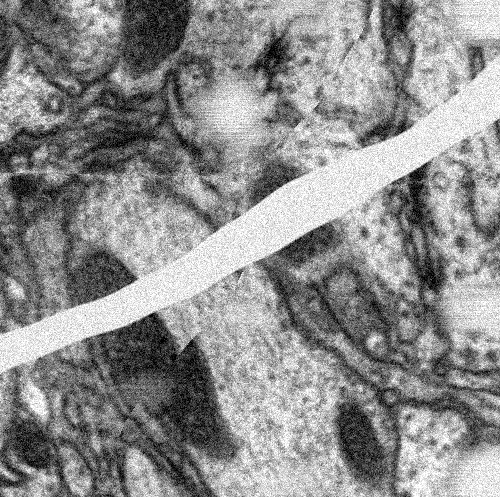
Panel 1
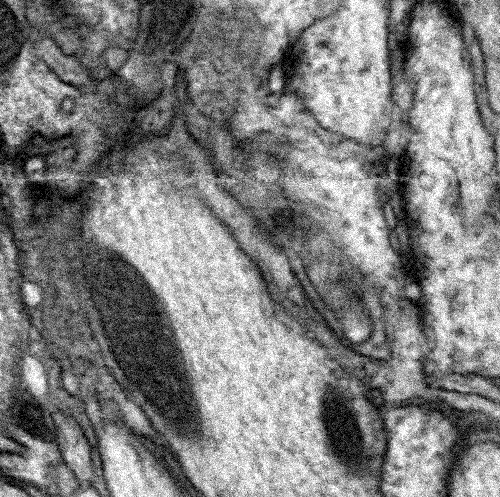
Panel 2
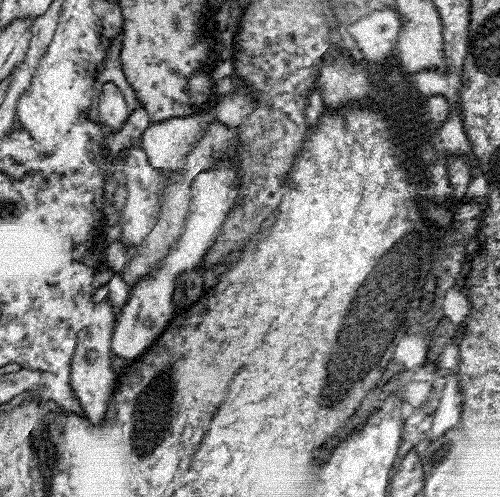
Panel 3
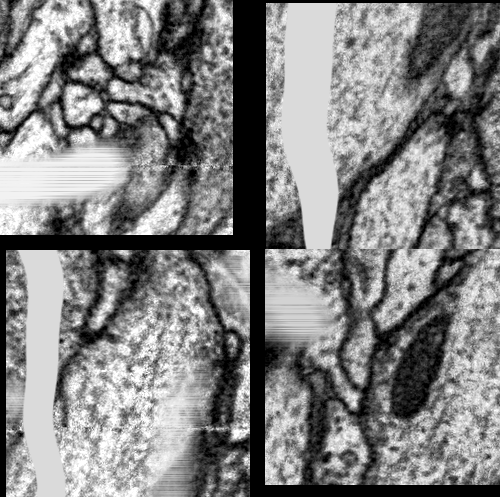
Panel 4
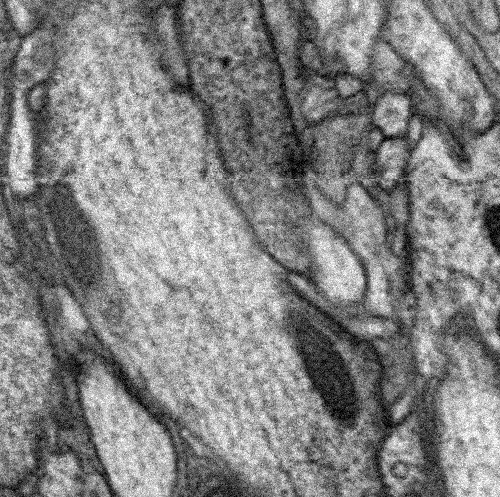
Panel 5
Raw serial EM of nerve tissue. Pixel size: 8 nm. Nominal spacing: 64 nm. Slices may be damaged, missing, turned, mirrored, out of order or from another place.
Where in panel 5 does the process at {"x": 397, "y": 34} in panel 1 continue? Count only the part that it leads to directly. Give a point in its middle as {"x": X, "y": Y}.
{"x": 391, "y": 113}

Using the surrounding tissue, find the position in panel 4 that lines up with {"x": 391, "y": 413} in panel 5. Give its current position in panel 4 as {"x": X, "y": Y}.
{"x": 360, "y": 402}

